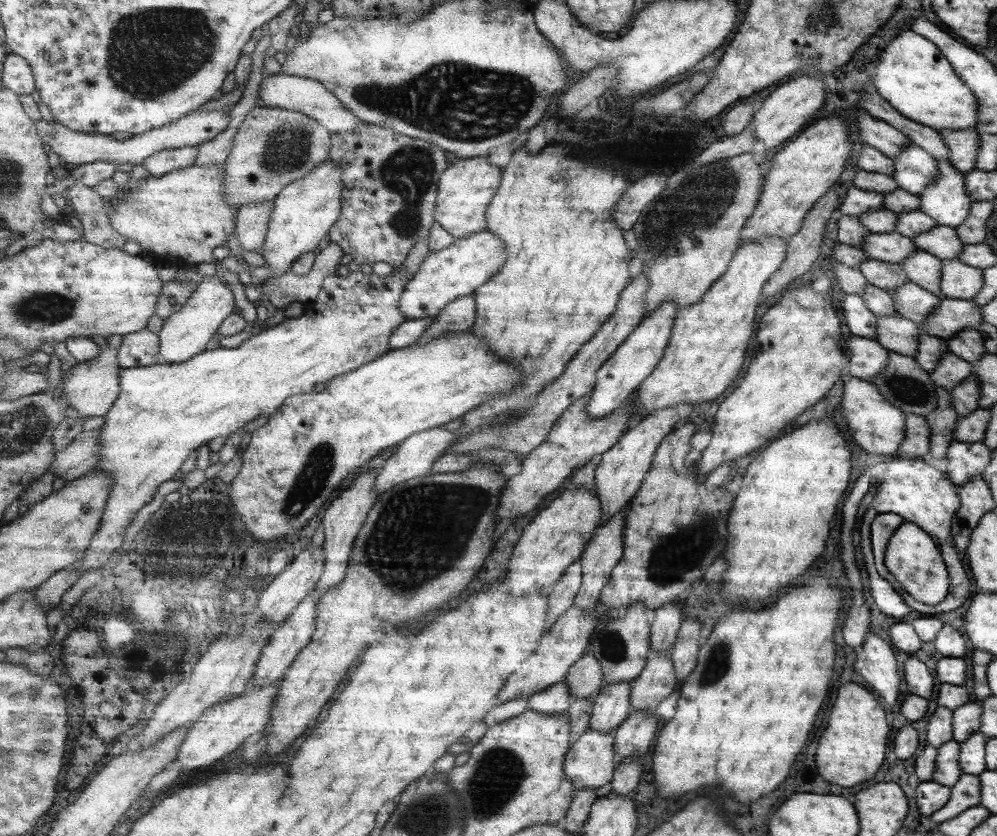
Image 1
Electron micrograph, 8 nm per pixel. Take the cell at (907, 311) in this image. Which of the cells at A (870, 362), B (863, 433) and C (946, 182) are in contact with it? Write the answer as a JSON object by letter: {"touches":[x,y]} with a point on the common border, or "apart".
{"A":"apart","B":"apart","C":"apart"}

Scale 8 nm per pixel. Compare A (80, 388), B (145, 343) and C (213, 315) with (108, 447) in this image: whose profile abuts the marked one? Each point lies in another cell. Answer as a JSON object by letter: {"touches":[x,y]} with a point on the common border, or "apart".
{"A":{"touches":[119,394]},"B":{"touches":[142,366]},"C":{"touches":[185,361]}}

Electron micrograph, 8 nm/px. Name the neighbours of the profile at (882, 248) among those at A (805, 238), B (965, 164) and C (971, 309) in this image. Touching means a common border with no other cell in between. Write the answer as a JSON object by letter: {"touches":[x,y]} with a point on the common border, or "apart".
{"A":"apart","B":"apart","C":"apart"}

